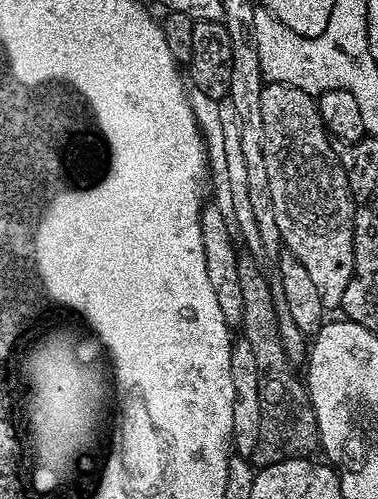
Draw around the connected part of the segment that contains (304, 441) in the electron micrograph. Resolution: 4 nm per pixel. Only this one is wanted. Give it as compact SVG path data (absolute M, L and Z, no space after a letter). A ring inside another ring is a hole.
M246 267L239 274L239 287L243 289L243 338L251 342L251 348L255 350L255 362L259 366L259 410L261 411L261 425L259 426L259 442L257 443L256 459L261 459L262 465L277 464L281 460L300 460L309 458L319 448L317 434L317 416L313 412L313 403L309 401L306 385L293 373L294 365L285 353L285 347L281 341L281 325L279 323L279 311L273 302L273 292L269 289L269 280L257 268Z

